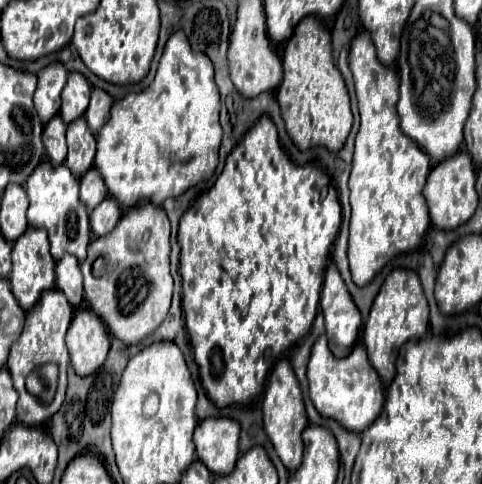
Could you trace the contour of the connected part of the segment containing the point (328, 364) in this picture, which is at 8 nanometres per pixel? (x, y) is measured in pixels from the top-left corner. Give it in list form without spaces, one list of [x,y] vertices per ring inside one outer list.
[[[320,336],[308,362],[308,382],[310,400],[316,410],[350,432],[362,432],[368,424],[372,424],[372,420],[376,420],[376,416],[380,416],[380,408],[384,406],[384,386],[376,376],[376,370],[368,364],[368,356],[362,346],[354,348],[348,358],[334,358],[328,350],[326,336]]]

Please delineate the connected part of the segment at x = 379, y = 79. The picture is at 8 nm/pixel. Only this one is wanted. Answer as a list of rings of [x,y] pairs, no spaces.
[[[368,32],[356,36],[350,48],[350,70],[354,74],[356,84],[356,98],[360,110],[360,130],[356,134],[356,150],[354,150],[354,164],[350,174],[350,204],[352,204],[352,220],[350,220],[350,246],[348,246],[348,260],[350,260],[350,274],[356,286],[366,286],[374,280],[374,276],[398,254],[406,254],[416,250],[430,226],[428,206],[424,204],[424,176],[428,176],[430,158],[418,148],[414,140],[410,140],[400,130],[400,118],[396,112],[398,104],[398,76],[394,70],[380,64],[376,58],[374,44]]]

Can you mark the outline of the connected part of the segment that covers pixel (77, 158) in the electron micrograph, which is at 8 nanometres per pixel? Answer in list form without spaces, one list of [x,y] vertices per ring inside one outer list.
[[[78,118],[68,126],[68,158],[66,158],[66,166],[76,178],[80,178],[84,170],[92,166],[94,152],[96,152],[96,136],[88,130],[86,120]]]

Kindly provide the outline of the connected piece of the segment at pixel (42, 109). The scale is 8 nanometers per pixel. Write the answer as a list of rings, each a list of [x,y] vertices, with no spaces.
[[[54,62],[38,72],[38,90],[34,94],[34,104],[42,124],[46,124],[48,120],[52,120],[52,116],[58,114],[60,94],[66,86],[66,78],[68,70],[60,62]]]

